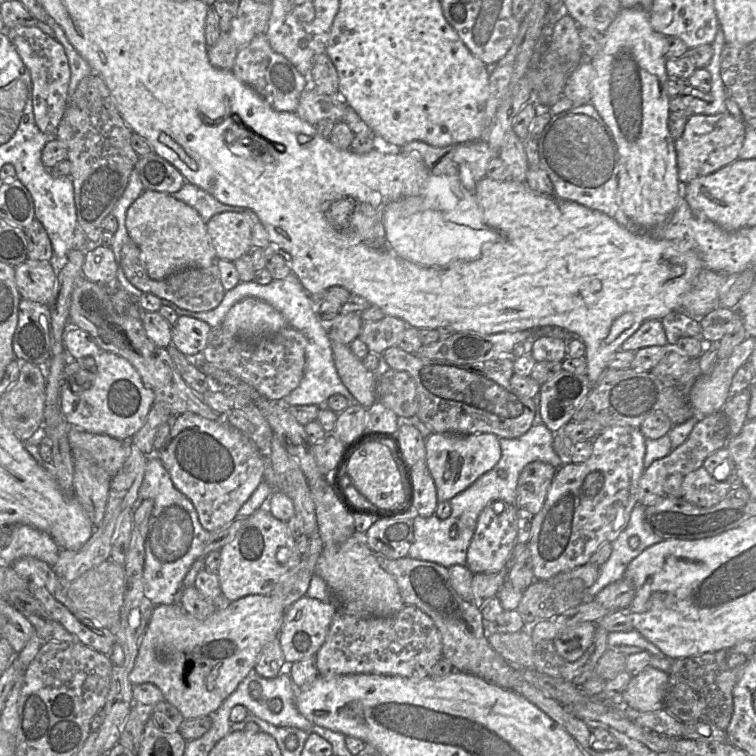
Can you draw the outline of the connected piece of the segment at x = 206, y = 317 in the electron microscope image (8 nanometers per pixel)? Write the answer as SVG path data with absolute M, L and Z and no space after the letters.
M291 272L285 278L274 280L267 285L260 285L255 281L239 282L234 288L225 291L222 301L214 309L203 312L193 312L178 307L171 301L161 299L163 305L172 308L177 315L190 316L206 322L211 328L221 327L230 308L240 300L254 297L270 304L287 320L290 327L300 331L307 339L305 350L304 375L299 386L282 399L284 405L316 405L325 406L326 401L334 394L346 397L349 403L357 403L355 398L344 386L335 368L331 341L327 334L327 325L318 319L316 306L311 296L305 291L298 278Z

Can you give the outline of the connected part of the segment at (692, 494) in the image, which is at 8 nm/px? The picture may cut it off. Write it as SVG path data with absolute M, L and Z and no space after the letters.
M701 467L684 475L681 497L696 506L709 508L722 501L730 490L727 481L717 481Z

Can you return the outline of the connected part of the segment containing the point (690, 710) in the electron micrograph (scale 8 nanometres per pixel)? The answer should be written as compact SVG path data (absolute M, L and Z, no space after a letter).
M725 648L700 656L671 660L664 709L683 723L708 719L720 729L726 730L734 711L733 689L749 658L733 648Z

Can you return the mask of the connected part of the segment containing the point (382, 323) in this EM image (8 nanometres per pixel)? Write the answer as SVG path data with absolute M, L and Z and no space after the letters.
M385 316L375 322L363 322L359 338L366 344L367 349L376 355L397 346L407 324L396 317Z

